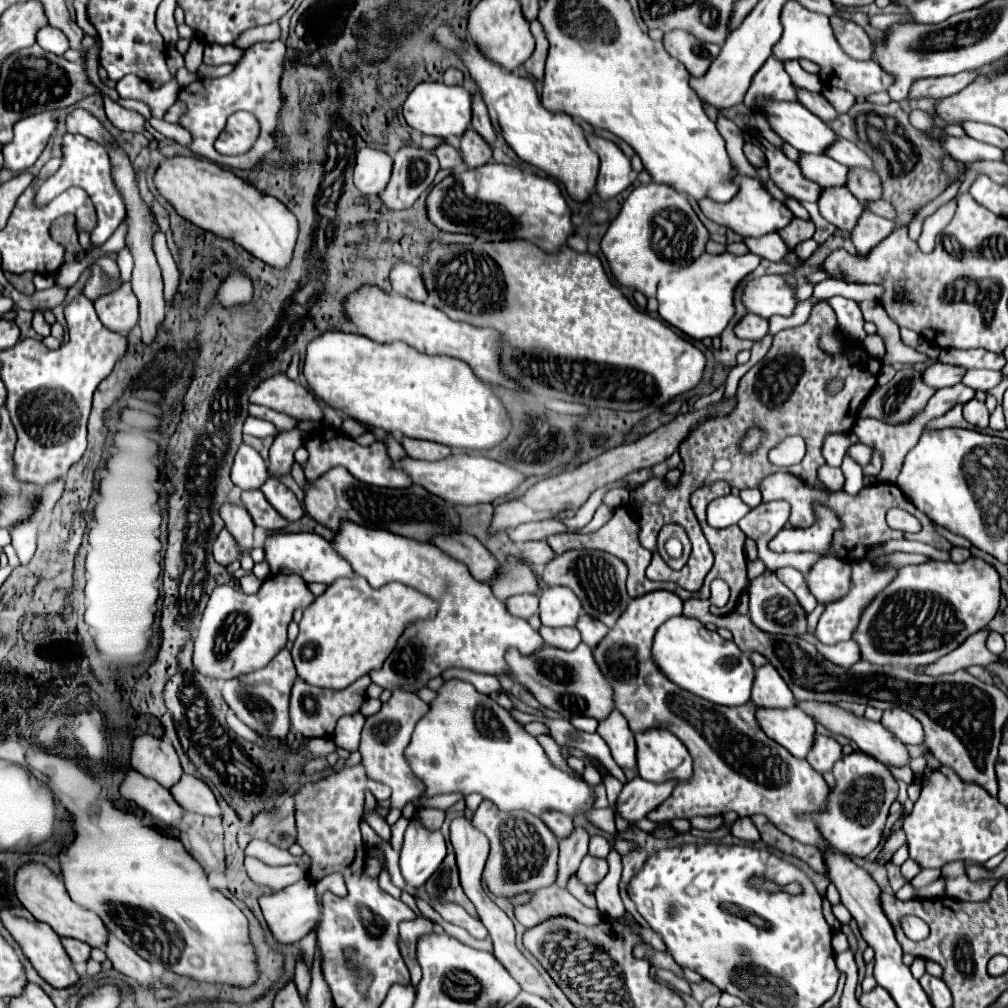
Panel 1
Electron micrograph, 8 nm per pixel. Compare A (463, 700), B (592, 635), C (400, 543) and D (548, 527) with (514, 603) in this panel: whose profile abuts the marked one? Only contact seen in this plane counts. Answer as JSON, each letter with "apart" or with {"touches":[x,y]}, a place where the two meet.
{"A":"apart","B":"apart","C":{"touches":[511,613]},"D":"apart"}

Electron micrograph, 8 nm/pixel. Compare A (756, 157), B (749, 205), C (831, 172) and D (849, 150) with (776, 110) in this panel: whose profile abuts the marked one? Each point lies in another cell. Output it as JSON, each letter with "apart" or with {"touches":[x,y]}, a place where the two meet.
{"A":"apart","B":"apart","C":{"touches":[813,154]},"D":{"touches":[831,145]}}

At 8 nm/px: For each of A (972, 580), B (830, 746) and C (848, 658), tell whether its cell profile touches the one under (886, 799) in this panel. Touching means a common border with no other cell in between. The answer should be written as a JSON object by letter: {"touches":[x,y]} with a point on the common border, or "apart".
{"A":"apart","B":{"touches":[836,762]},"C":"apart"}

